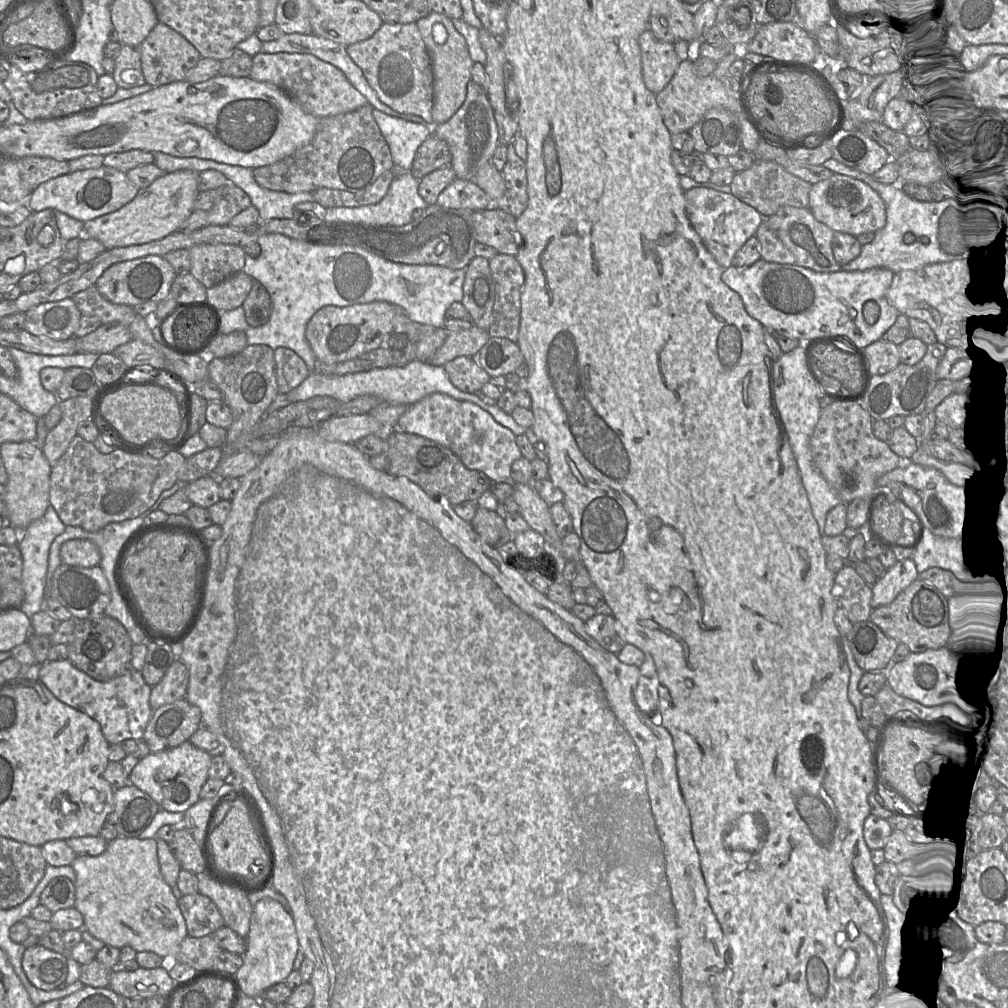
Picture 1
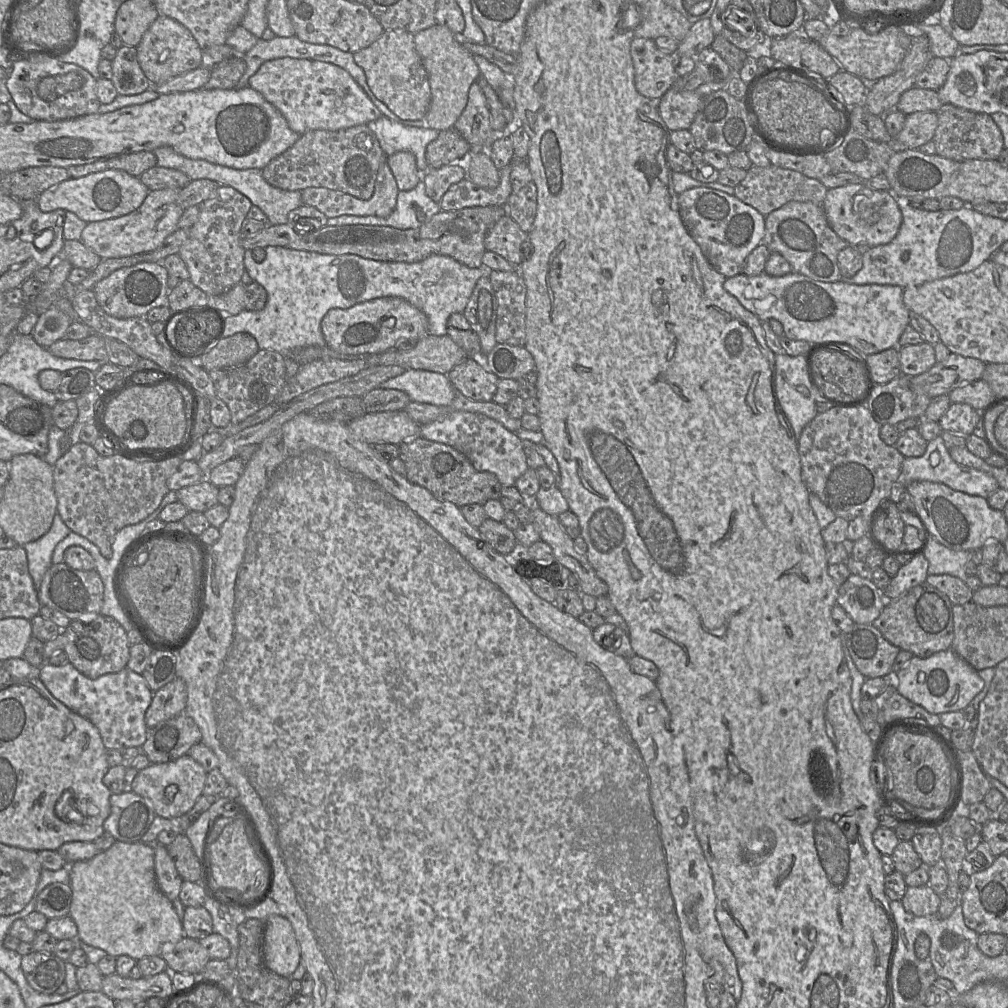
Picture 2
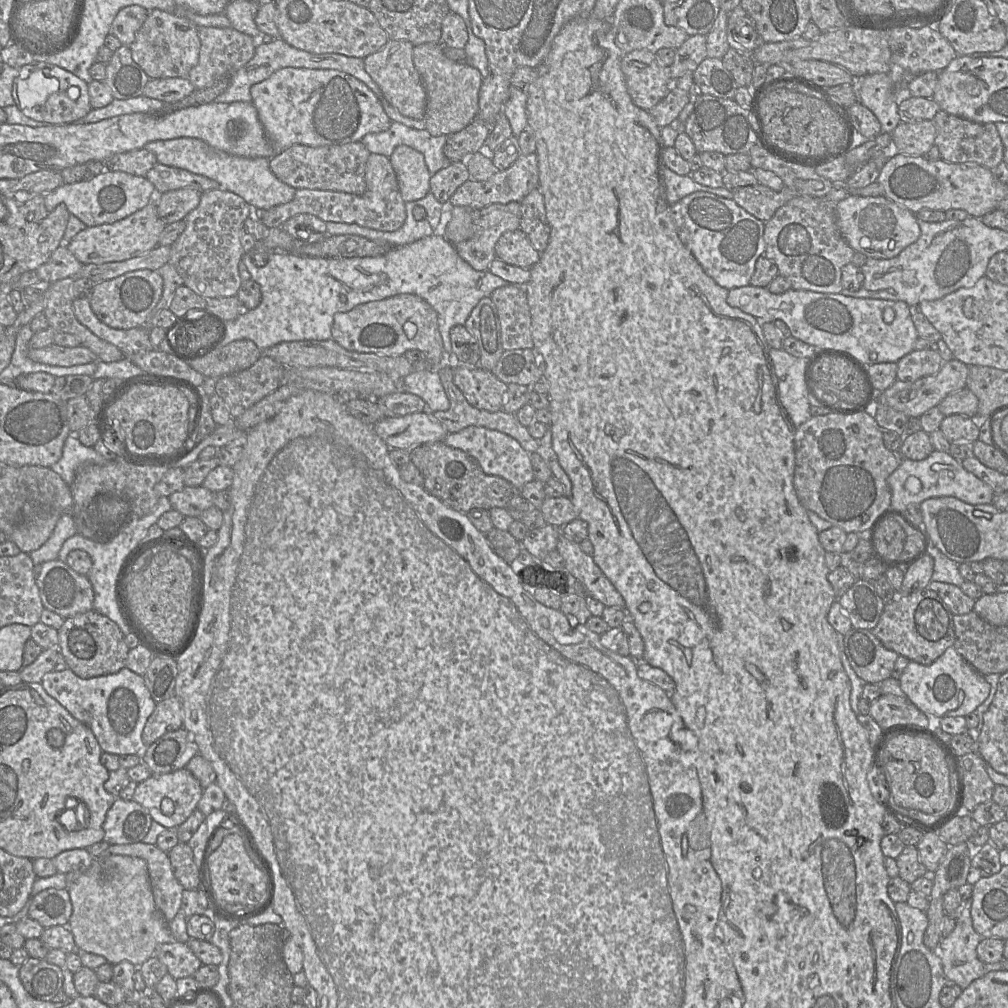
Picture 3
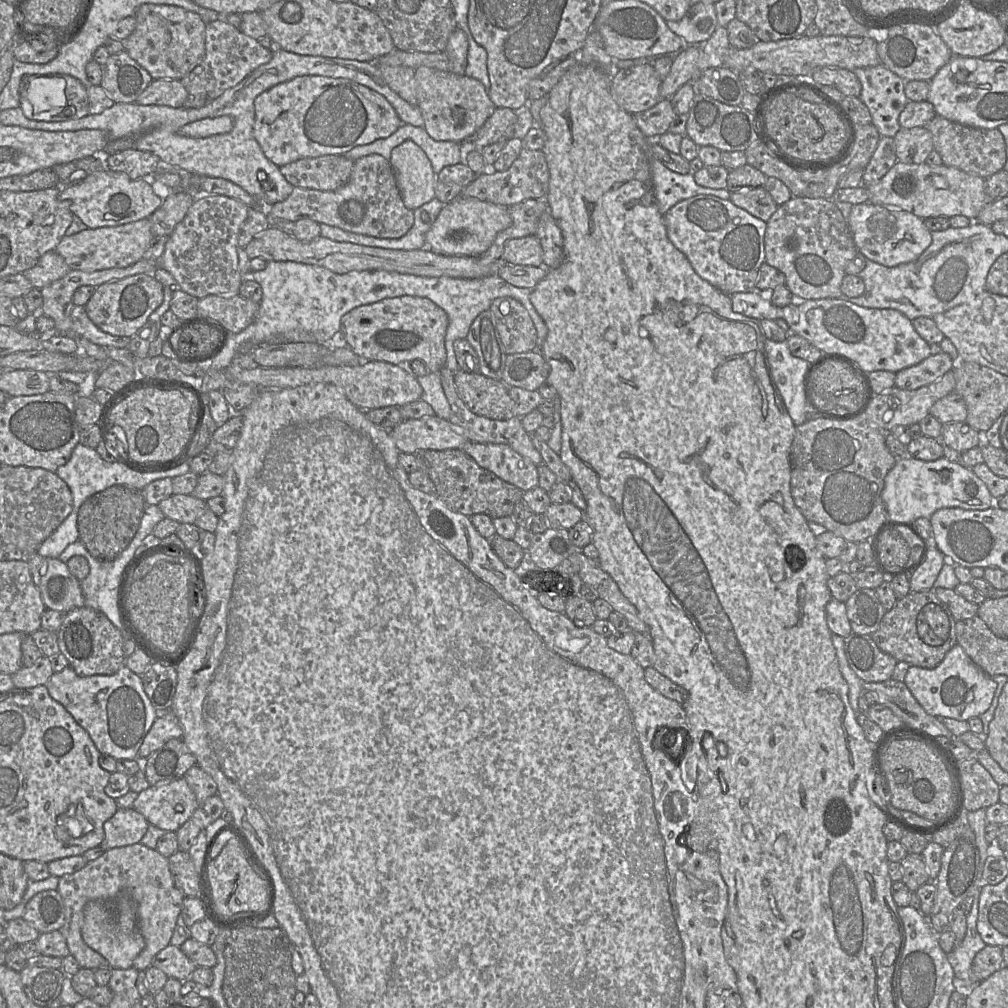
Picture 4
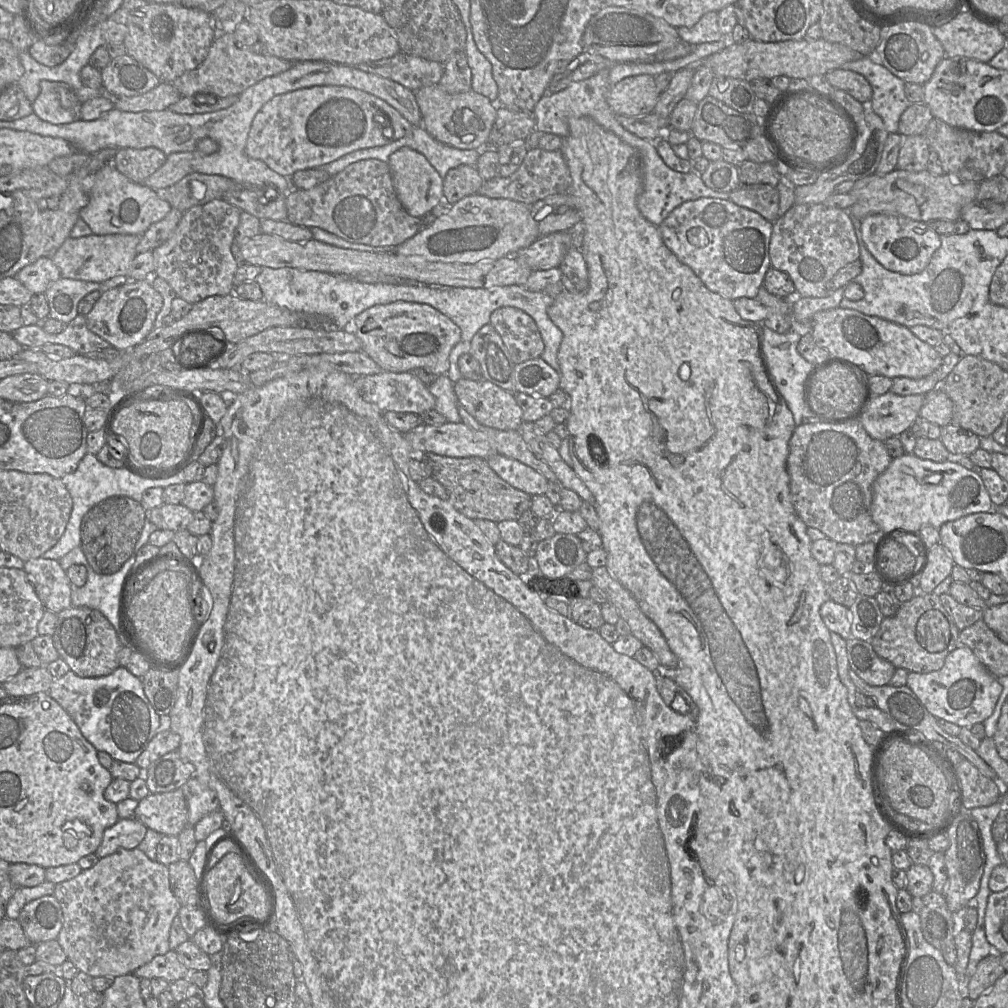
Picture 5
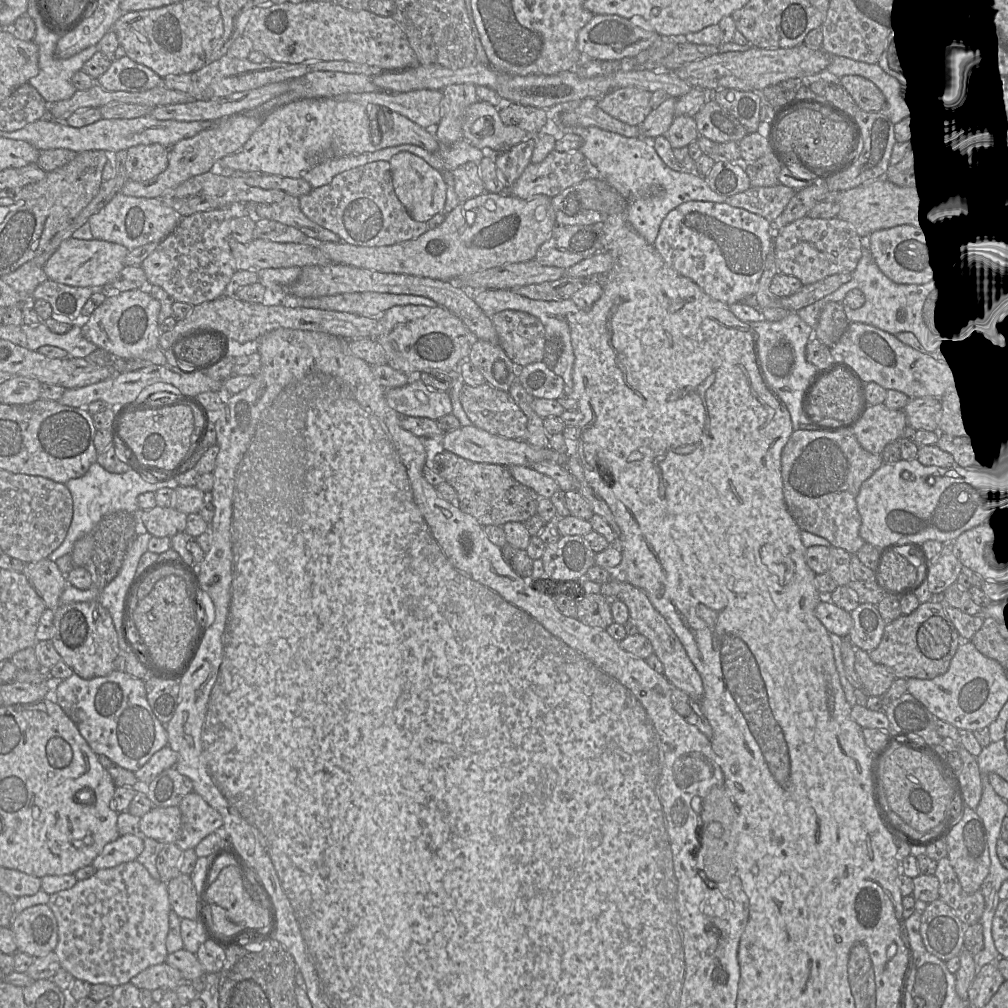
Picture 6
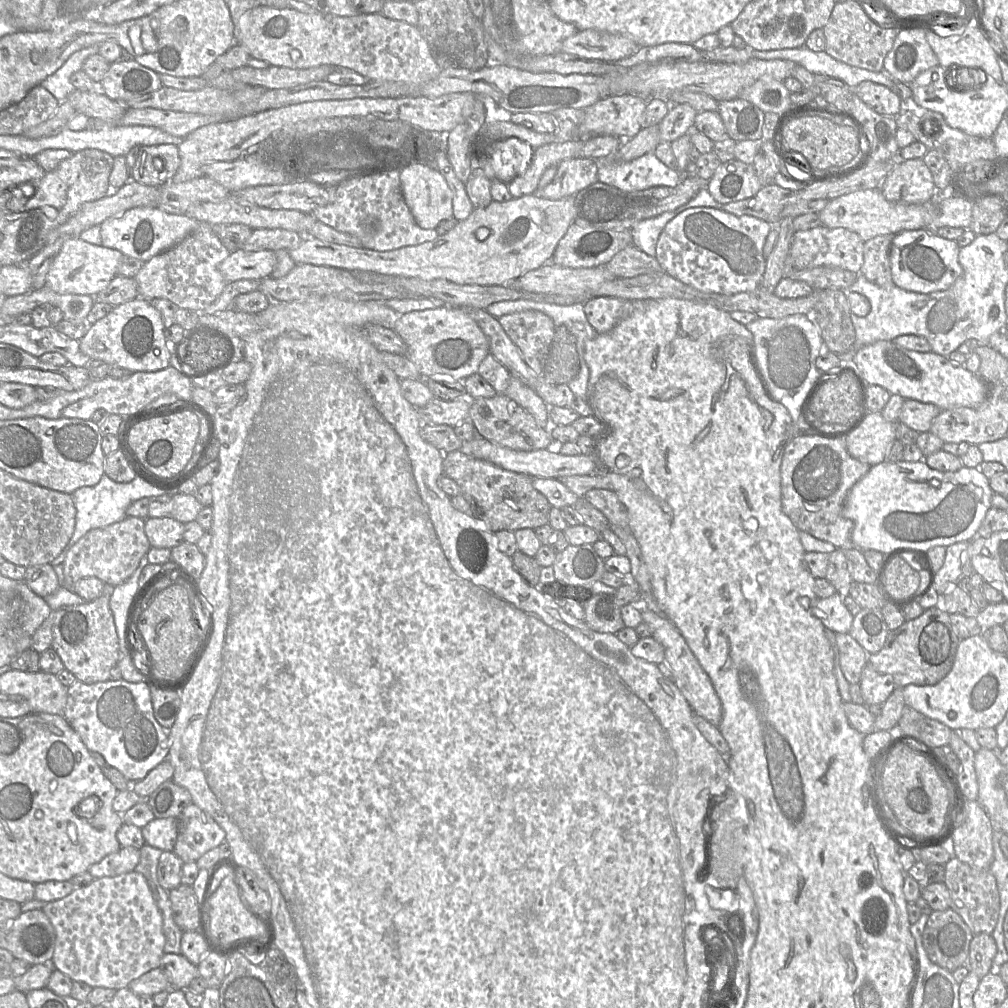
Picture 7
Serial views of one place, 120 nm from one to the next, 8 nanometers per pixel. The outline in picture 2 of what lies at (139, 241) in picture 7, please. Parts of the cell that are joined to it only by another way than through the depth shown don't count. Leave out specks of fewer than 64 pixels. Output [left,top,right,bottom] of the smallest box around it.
[36,169,149,223]

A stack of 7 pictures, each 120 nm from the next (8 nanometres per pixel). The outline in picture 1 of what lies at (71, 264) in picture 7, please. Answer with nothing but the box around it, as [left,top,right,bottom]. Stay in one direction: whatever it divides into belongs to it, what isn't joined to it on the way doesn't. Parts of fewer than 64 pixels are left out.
[83,170,199,250]

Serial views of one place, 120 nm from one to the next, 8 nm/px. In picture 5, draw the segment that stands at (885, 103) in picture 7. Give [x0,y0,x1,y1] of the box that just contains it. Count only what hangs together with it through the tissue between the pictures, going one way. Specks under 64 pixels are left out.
[825,68,872,106]

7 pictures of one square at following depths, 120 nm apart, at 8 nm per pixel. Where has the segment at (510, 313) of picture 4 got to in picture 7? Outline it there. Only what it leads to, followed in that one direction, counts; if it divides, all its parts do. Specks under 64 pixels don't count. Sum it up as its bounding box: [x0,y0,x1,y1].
[498,310,556,377]

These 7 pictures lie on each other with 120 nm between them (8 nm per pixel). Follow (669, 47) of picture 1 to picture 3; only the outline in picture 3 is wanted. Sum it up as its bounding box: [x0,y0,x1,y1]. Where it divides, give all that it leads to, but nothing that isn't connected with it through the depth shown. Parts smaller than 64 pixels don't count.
[621,50,673,111]

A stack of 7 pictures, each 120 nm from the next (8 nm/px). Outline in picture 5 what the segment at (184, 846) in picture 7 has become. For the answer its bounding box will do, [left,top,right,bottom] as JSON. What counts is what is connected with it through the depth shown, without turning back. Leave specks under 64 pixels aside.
[182,777,220,826]

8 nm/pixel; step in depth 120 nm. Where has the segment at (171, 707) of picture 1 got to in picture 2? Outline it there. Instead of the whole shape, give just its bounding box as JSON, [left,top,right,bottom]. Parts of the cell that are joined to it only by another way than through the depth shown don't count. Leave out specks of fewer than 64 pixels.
[141,712,201,764]

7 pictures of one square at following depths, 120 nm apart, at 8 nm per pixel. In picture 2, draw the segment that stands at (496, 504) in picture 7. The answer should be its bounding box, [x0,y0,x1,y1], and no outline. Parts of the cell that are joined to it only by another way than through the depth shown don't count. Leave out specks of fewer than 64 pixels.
[398,436,502,507]

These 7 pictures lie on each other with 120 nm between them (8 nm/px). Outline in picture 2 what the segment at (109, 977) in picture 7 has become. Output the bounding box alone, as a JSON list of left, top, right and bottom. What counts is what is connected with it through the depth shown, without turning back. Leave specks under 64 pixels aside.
[154,843,182,902]

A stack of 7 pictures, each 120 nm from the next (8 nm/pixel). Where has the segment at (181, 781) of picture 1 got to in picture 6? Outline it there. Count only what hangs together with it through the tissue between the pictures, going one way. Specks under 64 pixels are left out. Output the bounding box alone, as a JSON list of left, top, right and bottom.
[140,806,181,844]

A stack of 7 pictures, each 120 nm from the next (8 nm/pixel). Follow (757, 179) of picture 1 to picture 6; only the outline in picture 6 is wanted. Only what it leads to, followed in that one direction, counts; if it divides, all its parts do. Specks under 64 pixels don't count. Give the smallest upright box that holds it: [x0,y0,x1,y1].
[725,184,796,222]

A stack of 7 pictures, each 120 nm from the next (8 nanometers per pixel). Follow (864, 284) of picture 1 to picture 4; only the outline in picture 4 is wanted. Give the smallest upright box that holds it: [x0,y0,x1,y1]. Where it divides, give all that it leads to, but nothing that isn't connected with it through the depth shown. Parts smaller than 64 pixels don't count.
[730,290,931,373]

